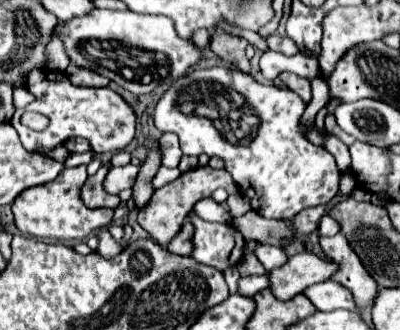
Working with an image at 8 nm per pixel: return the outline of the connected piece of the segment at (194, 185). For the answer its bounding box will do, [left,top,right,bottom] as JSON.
[138,167,238,247]

